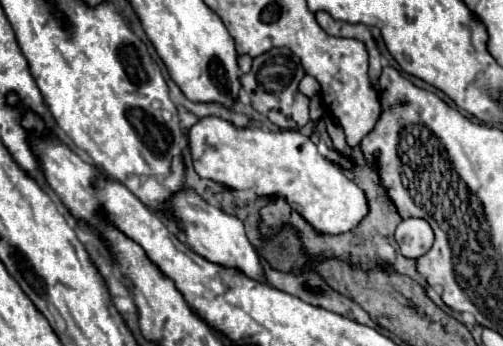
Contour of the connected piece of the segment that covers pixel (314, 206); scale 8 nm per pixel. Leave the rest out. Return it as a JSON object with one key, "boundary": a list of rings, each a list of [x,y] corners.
{"boundary":[[[203,117],[199,123],[195,123],[189,129],[189,137],[191,137],[193,165],[201,177],[213,179],[233,189],[251,189],[257,197],[281,195],[319,233],[327,233],[327,235],[347,233],[355,229],[369,211],[365,191],[353,179],[349,179],[339,165],[323,157],[317,151],[317,145],[307,135],[301,135],[299,131],[263,131],[257,127],[239,129],[225,119]]]}

